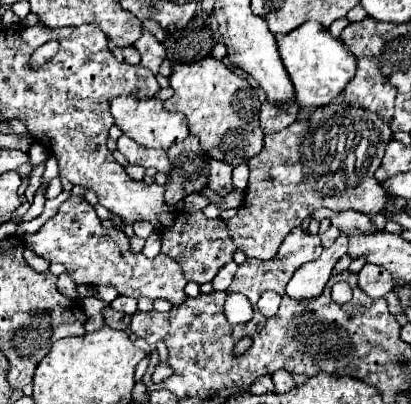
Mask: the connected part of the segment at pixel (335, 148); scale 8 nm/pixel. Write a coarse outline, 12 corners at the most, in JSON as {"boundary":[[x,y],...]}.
{"boundary":[[345,102],[267,134],[237,250],[271,260],[317,208],[381,214],[393,130]]}

